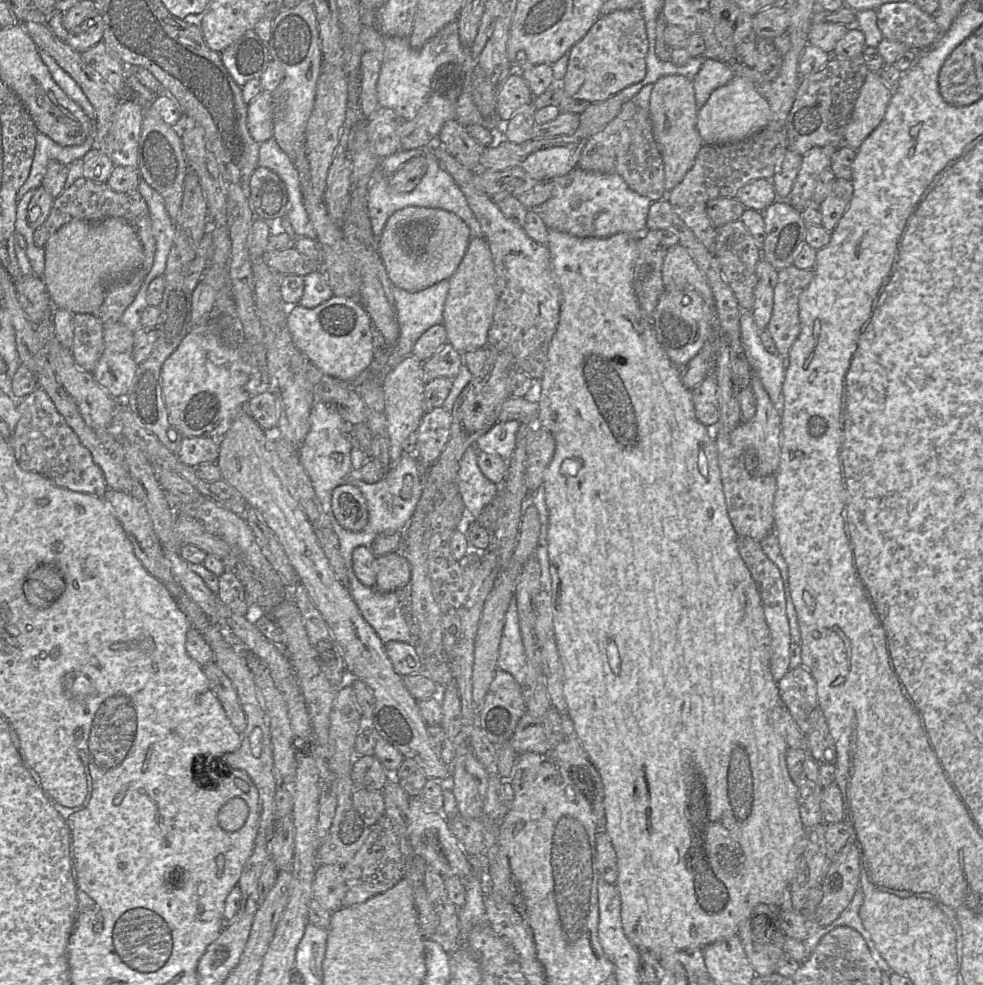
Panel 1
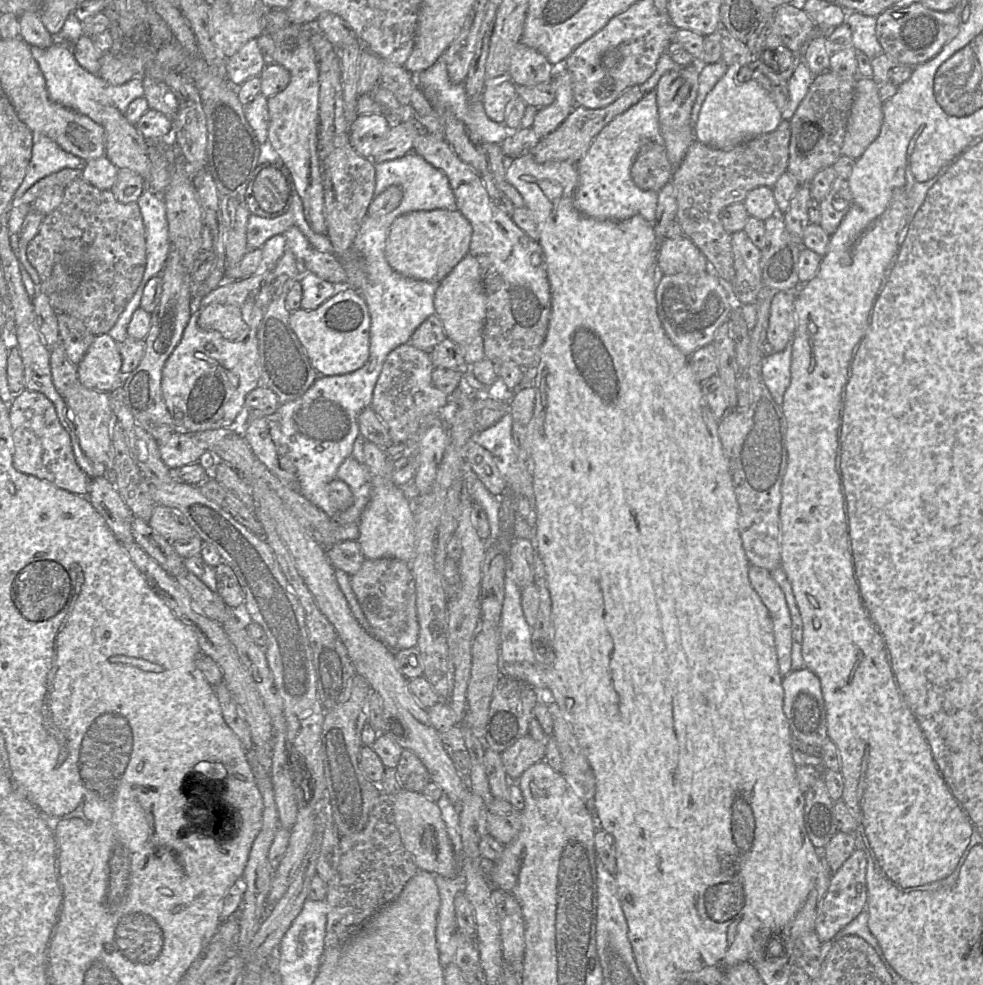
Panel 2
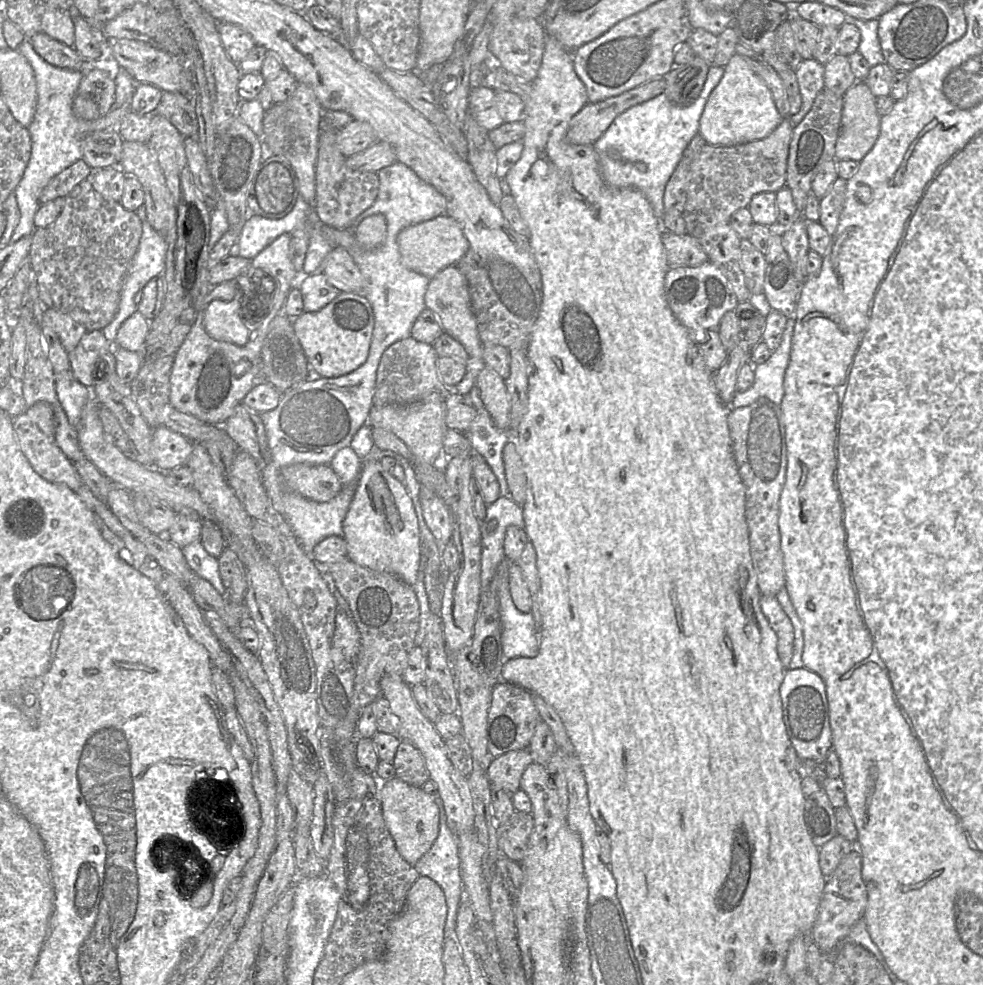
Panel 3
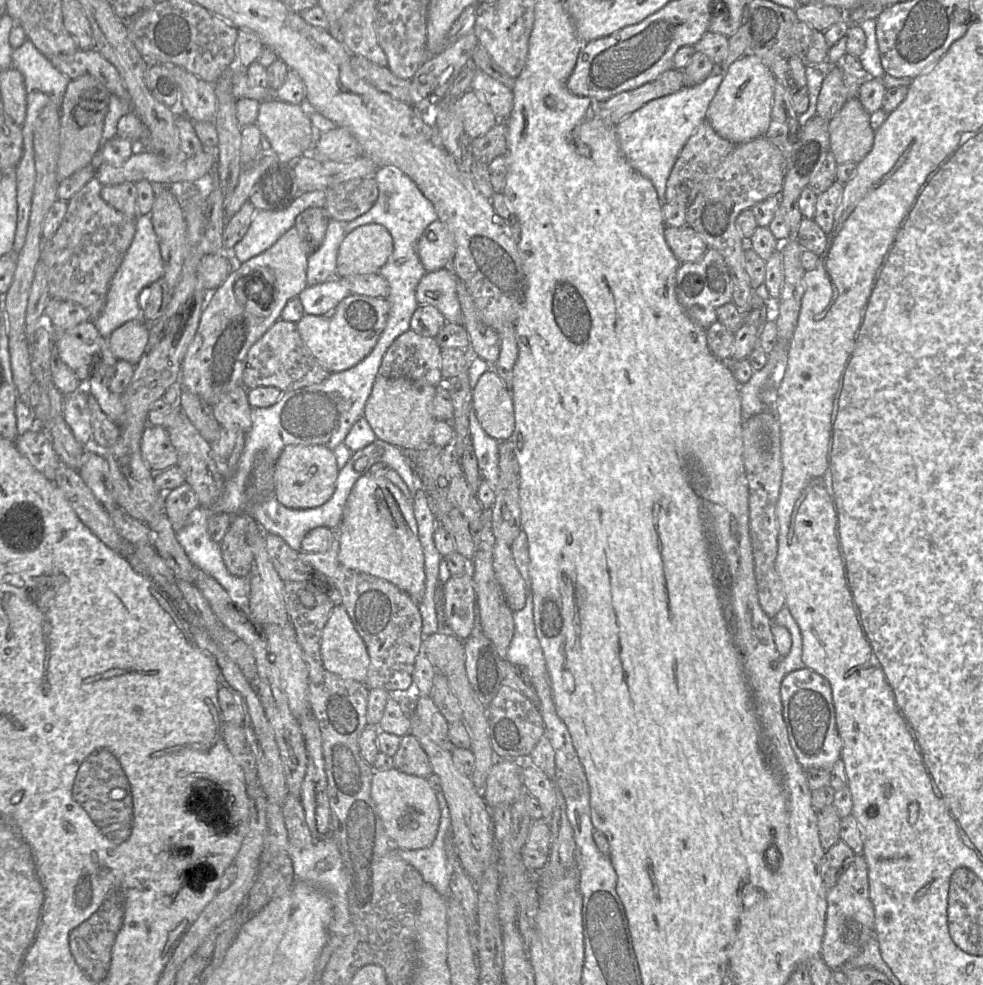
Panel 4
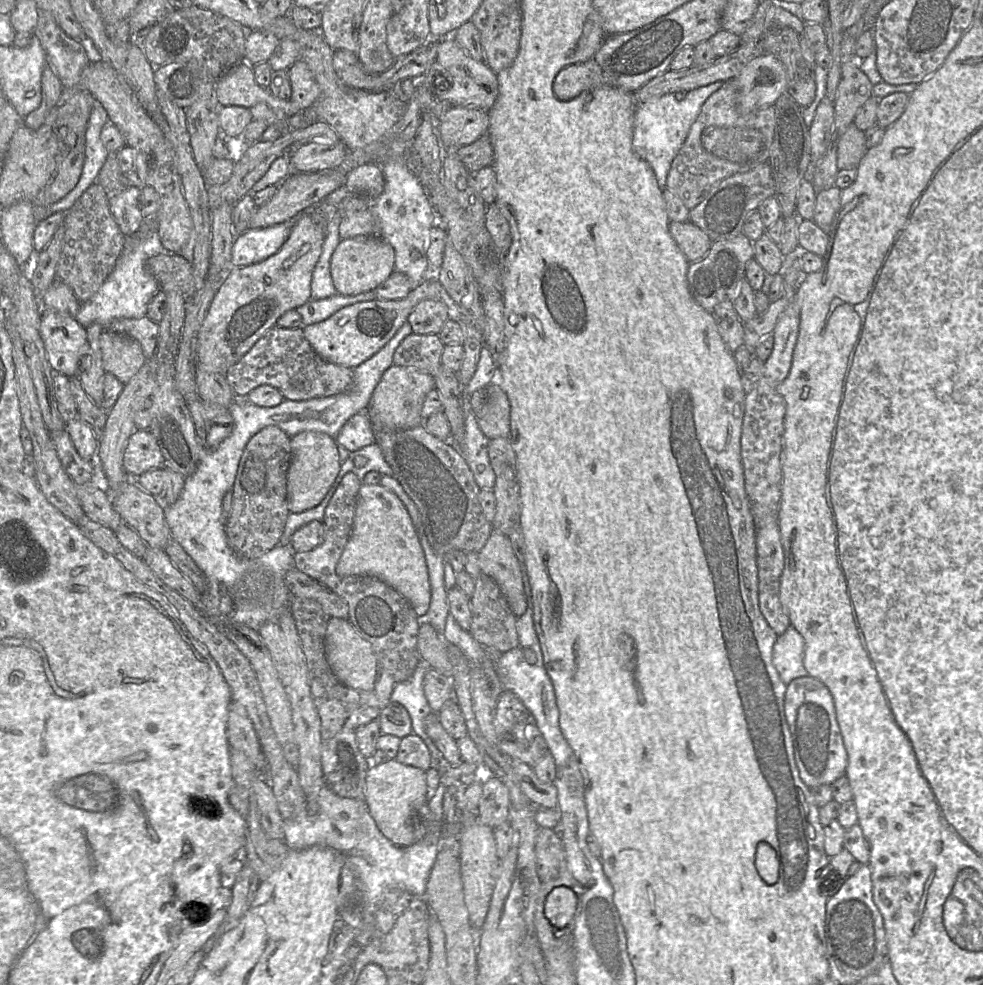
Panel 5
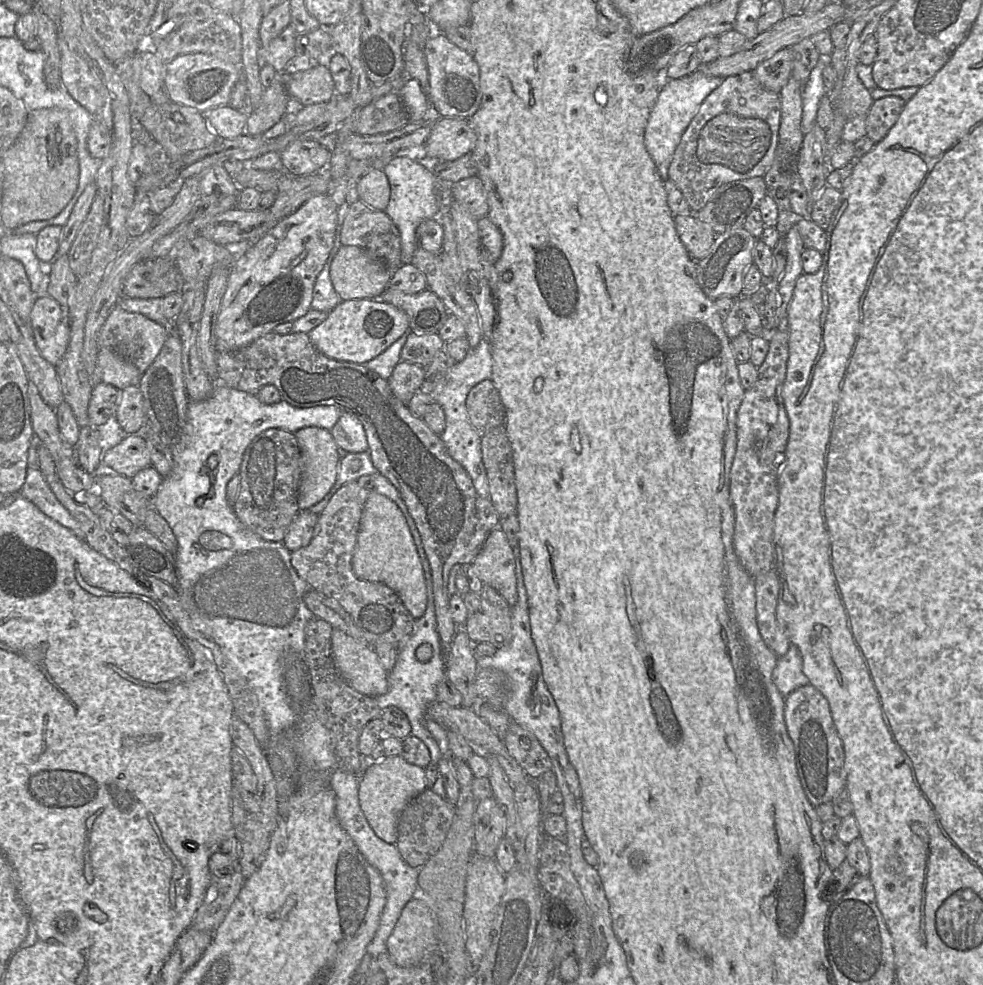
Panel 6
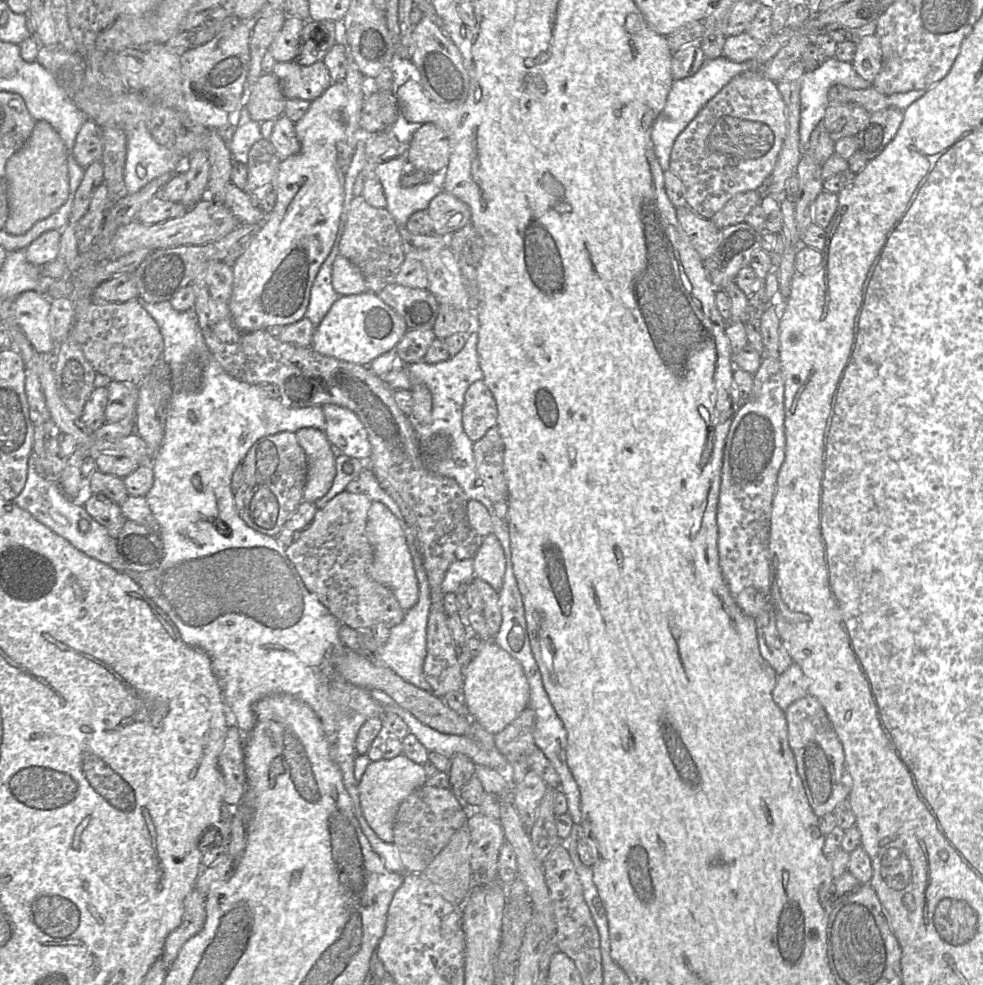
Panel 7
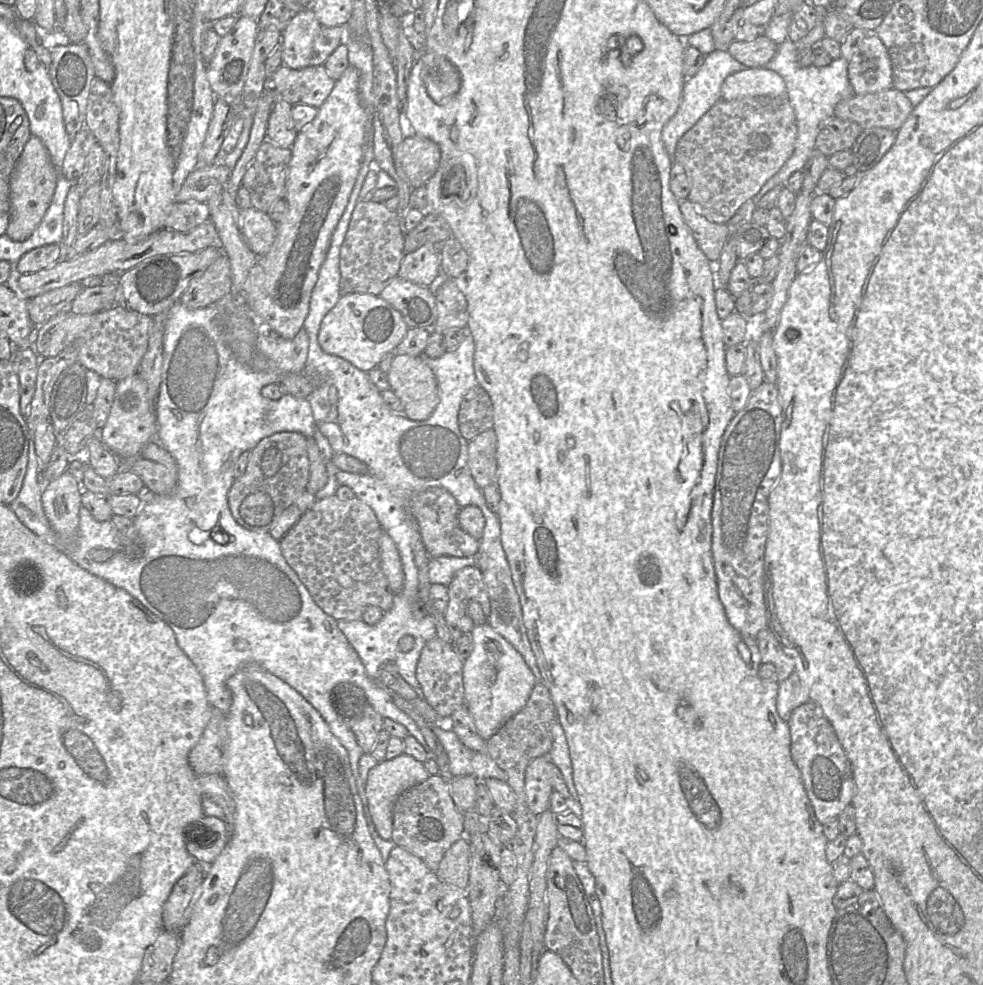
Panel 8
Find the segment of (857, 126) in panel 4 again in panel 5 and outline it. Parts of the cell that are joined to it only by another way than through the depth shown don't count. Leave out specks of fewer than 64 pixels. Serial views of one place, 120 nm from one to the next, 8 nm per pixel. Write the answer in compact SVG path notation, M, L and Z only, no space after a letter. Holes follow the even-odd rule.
M852 122L838 139L837 168L857 167L867 150L865 133Z

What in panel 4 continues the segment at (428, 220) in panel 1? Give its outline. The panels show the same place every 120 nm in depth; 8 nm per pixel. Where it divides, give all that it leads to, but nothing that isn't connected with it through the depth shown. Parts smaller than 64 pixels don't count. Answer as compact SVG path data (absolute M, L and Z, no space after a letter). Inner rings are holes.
M438 219L430 223L418 240L417 252L426 272L449 267L455 242L447 226Z

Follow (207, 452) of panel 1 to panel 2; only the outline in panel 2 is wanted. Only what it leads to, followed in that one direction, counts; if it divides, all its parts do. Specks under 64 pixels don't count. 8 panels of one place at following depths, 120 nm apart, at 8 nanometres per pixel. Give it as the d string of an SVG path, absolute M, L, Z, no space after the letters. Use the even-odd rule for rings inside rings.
M175 431L164 440L159 440L159 449L163 462L172 473L182 466L197 463L207 454L191 434L181 431Z

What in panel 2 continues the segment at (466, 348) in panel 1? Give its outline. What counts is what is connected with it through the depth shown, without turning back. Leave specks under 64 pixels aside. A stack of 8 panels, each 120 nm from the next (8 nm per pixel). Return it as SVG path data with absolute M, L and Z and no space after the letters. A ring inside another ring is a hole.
M467 253L452 271L439 282L434 295L434 309L442 323L446 337L460 347L469 366L485 358L483 328L486 318L486 298L480 265L474 256Z

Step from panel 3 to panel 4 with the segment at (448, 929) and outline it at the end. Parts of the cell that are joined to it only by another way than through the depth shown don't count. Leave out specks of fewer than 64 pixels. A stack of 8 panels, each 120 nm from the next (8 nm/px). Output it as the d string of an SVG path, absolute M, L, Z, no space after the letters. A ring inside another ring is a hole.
M435 791L440 808L440 825L434 842L423 849L406 850L398 848L402 859L412 865L423 878L424 883L431 885L440 895L447 898L451 895L450 876L447 871L445 837L451 823L446 800L442 791Z

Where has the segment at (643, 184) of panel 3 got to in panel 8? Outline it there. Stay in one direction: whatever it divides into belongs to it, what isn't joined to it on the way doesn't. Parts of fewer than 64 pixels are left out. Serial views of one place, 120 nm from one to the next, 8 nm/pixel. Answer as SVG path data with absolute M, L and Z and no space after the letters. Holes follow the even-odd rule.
M714 50L707 54L700 69L691 78L686 78L682 88L680 105L675 114L662 128L662 141L671 163L676 162L675 151L680 138L721 99L721 85L725 78L748 67L736 61L728 51Z

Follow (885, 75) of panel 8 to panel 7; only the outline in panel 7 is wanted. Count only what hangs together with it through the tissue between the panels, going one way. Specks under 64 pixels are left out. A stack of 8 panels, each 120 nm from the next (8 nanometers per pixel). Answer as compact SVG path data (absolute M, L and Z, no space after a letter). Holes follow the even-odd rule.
M876 34L865 35L858 40L852 65L863 79L874 81L882 68L881 44Z

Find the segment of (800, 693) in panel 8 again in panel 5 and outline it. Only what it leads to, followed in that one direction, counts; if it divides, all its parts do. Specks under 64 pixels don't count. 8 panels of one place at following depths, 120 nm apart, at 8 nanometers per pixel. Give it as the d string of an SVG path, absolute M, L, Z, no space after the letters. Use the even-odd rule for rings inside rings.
M791 625L776 637L772 662L786 686L794 679L808 675L804 668L803 638Z

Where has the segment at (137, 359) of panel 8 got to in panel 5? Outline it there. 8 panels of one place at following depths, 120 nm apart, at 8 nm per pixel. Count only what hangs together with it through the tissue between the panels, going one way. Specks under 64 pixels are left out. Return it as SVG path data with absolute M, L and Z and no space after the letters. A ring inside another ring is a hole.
M146 316L141 318L116 319L105 330L124 334L137 340L146 359L152 358L155 355L159 324Z

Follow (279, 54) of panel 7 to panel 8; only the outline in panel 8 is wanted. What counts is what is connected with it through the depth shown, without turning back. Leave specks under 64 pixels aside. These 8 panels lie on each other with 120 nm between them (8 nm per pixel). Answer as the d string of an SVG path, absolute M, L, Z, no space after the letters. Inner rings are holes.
M304 8L294 14L282 32L282 64L292 69L308 67L313 41L321 27L311 8Z

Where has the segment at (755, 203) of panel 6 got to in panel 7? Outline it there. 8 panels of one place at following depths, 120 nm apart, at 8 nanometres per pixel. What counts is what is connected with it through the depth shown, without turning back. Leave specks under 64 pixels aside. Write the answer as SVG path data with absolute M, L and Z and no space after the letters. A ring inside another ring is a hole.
M759 190L738 193L711 218L711 221L719 229L740 223L744 221L751 209L760 203L761 199Z

